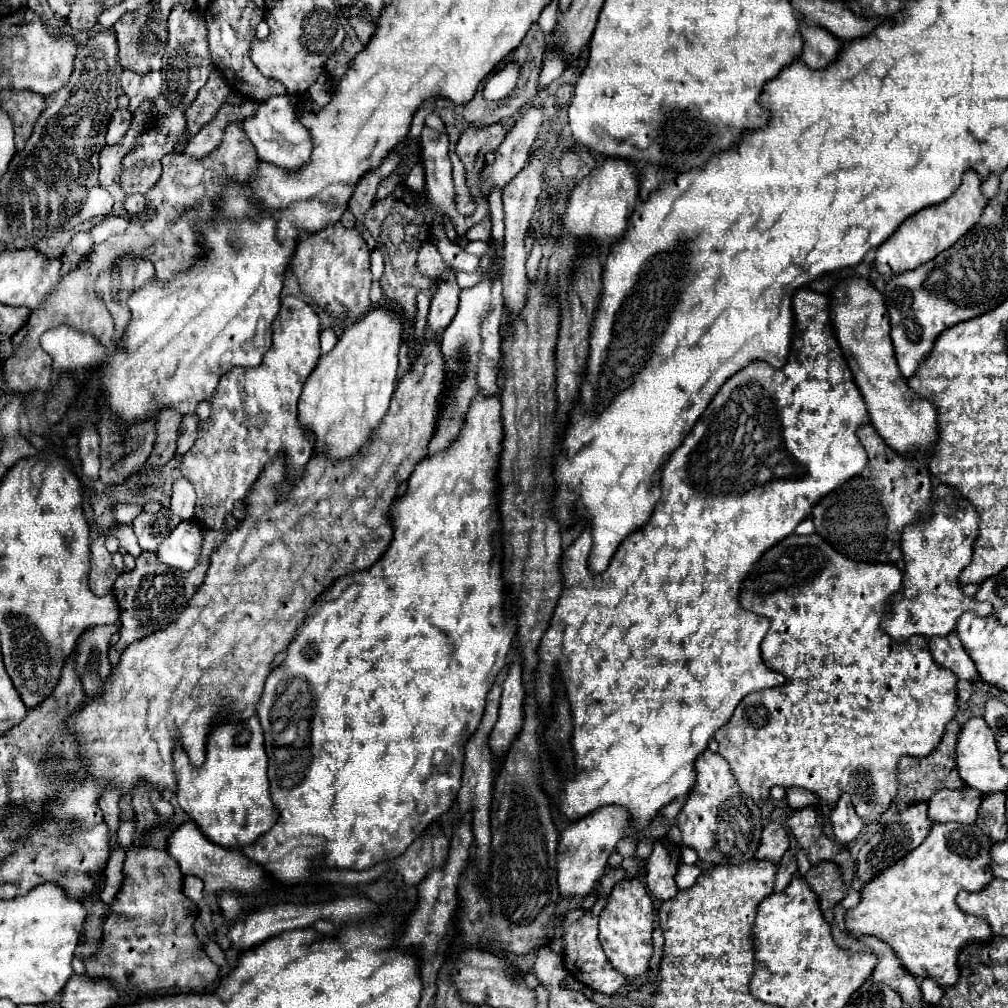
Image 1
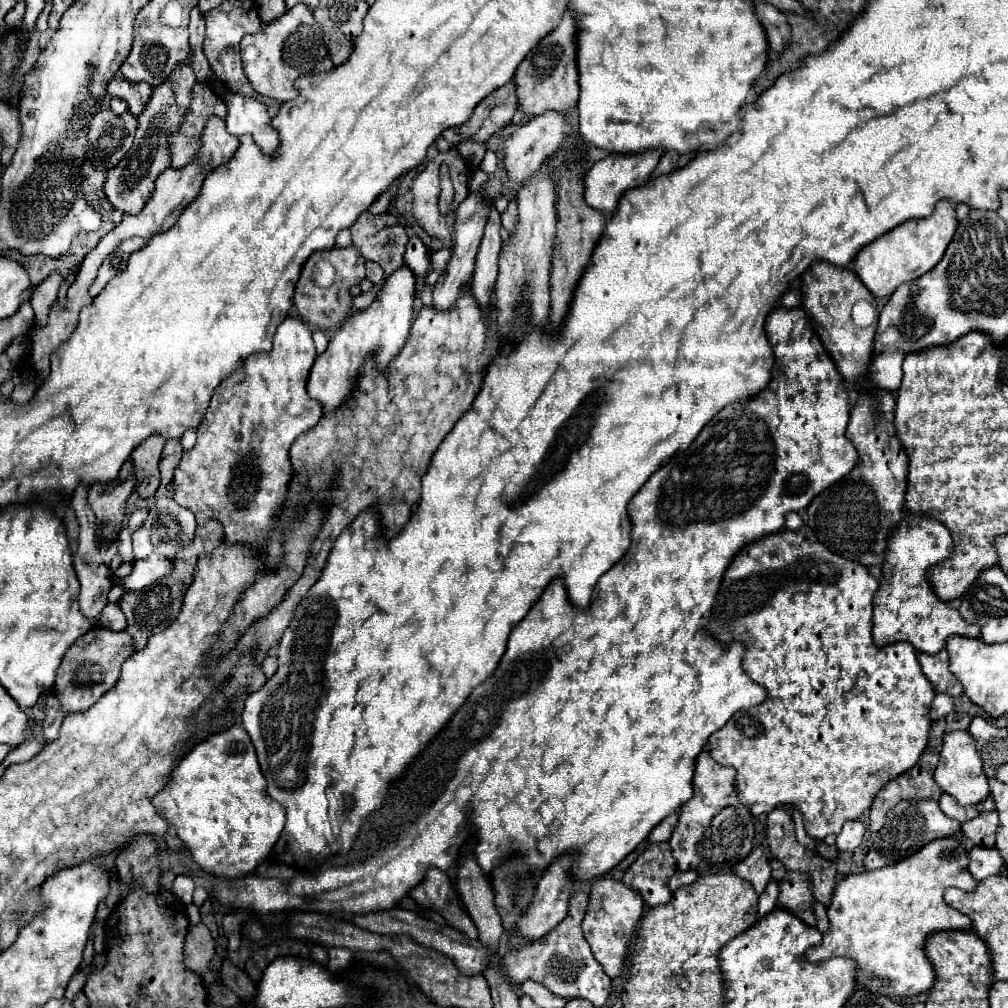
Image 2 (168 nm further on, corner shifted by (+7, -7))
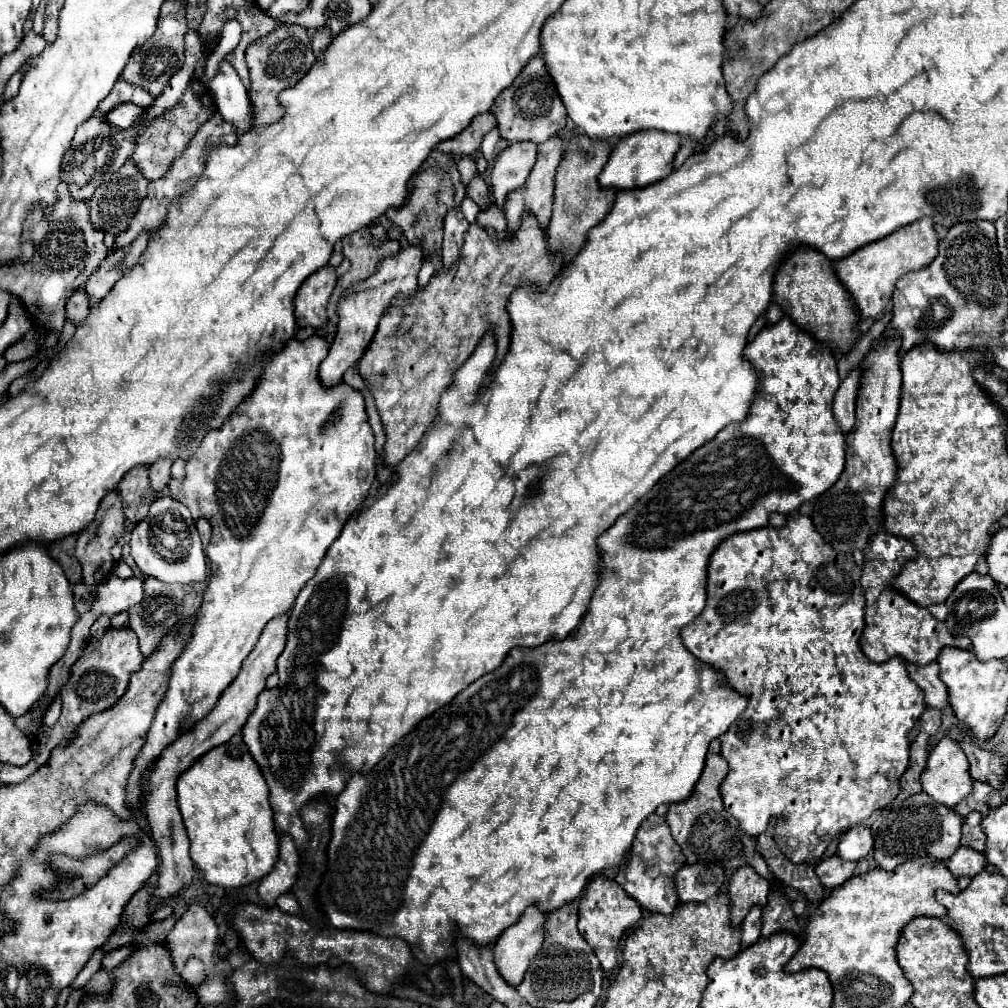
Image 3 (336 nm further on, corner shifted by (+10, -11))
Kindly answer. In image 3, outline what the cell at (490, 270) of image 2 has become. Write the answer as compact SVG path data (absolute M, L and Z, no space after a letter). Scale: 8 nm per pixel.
M474 176L466 188L466 194L480 206L480 210L488 210L492 204L490 200L490 190L488 190L488 184L484 178L480 176Z

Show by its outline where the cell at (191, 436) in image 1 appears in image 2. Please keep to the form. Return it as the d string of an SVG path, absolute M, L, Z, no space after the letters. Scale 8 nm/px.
M169 440L163 448L163 454L161 454L161 462L159 462L159 470L161 470L161 484L169 484L171 478L173 478L173 470L175 466L179 464L183 456L183 450L181 450L181 444L179 440Z

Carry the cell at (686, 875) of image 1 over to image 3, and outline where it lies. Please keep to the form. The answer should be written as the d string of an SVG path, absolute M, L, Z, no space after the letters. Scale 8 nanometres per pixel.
M682 866L682 870L678 870L678 874L674 876L674 884L676 884L676 892L680 902L704 902L706 898L710 898L712 894L720 892L724 874L718 866Z

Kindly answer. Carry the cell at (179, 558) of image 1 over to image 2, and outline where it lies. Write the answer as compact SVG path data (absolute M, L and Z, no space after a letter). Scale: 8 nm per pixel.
M151 554L145 560L135 560L133 572L129 576L115 576L113 574L113 582L123 586L125 592L137 592L137 590L153 584L161 576L169 574L169 568L171 568L169 560L165 560L157 554Z

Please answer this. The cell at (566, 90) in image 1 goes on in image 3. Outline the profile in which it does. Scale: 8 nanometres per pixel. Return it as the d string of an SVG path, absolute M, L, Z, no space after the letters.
M516 142L504 148L498 154L492 174L490 174L490 186L492 186L494 200L504 202L510 190L520 188L526 182L534 162L536 162L534 142Z

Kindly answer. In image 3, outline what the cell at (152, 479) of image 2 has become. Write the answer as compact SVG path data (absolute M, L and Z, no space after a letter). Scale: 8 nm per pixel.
M146 466L132 468L118 484L118 492L124 504L124 514L132 522L140 522L148 514L148 508L156 498Z

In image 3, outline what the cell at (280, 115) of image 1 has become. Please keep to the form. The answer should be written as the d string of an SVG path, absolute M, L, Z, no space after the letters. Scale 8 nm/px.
M224 60L220 62L218 74L208 86L208 90L224 122L232 124L240 132L246 132L252 126L254 108L250 104L248 90L244 88L236 70L230 64L226 64Z

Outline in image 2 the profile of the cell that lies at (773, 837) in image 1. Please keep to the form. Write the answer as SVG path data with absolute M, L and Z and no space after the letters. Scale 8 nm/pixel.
M757 848L753 850L737 868L735 868L735 874L743 880L747 880L755 892L763 892L767 882L771 880L771 868L769 868L769 862L767 862L767 856L765 856L765 850L763 848Z

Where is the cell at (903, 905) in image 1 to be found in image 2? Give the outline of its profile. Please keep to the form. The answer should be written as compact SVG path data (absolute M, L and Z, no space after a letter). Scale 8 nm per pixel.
M953 836L953 838L933 840L927 846L923 846L917 854L893 866L849 874L837 884L831 904L827 906L829 930L823 934L823 942L819 946L809 948L805 952L805 958L809 962L819 962L833 956L851 958L857 964L855 970L857 988L869 990L877 996L887 996L891 1000L901 1000L927 992L935 982L935 974L933 974L933 966L925 956L925 938L935 930L967 930L971 926L969 918L955 918L953 908L947 906L943 900L943 892L949 886L961 890L973 890L977 886L977 882L967 870L967 862L969 862L967 848L961 844L961 836L957 838Z

